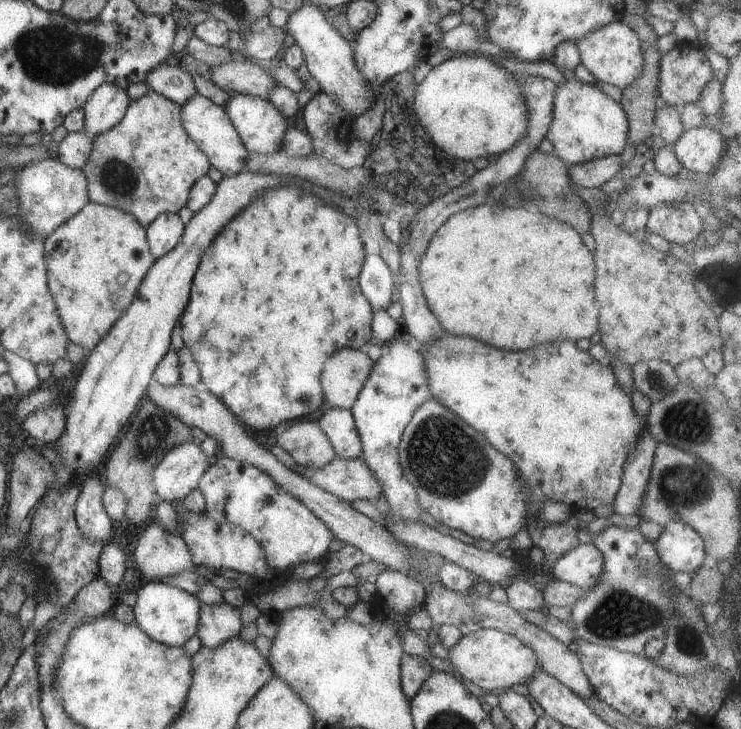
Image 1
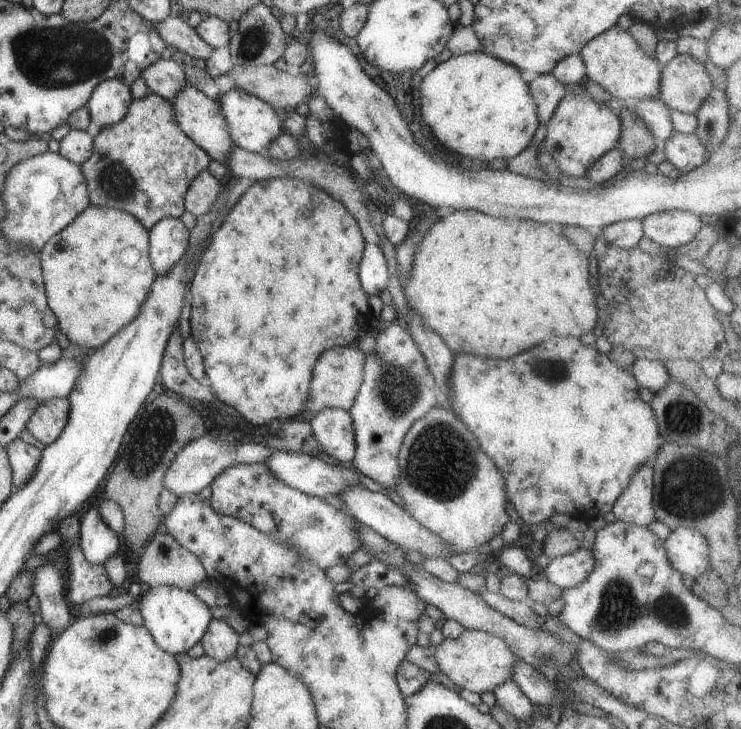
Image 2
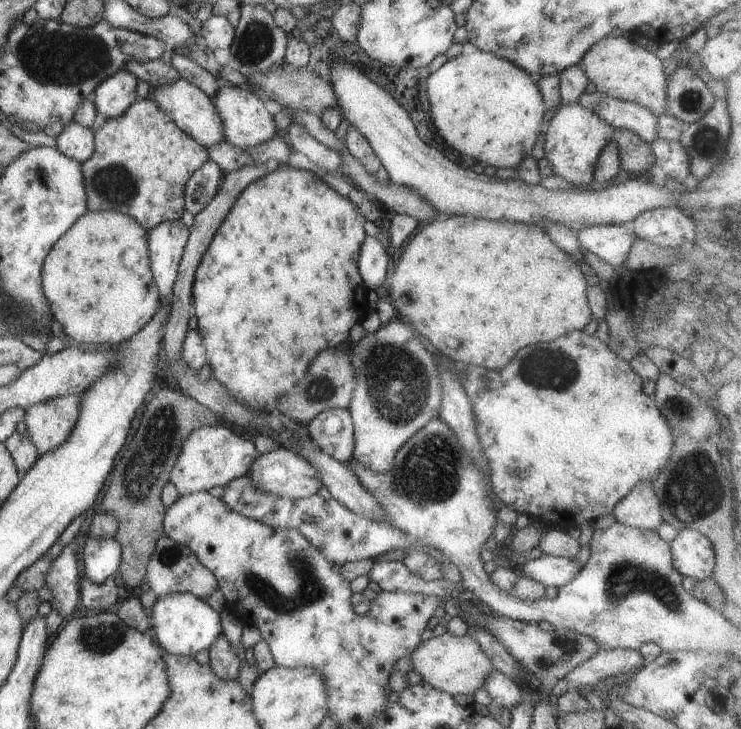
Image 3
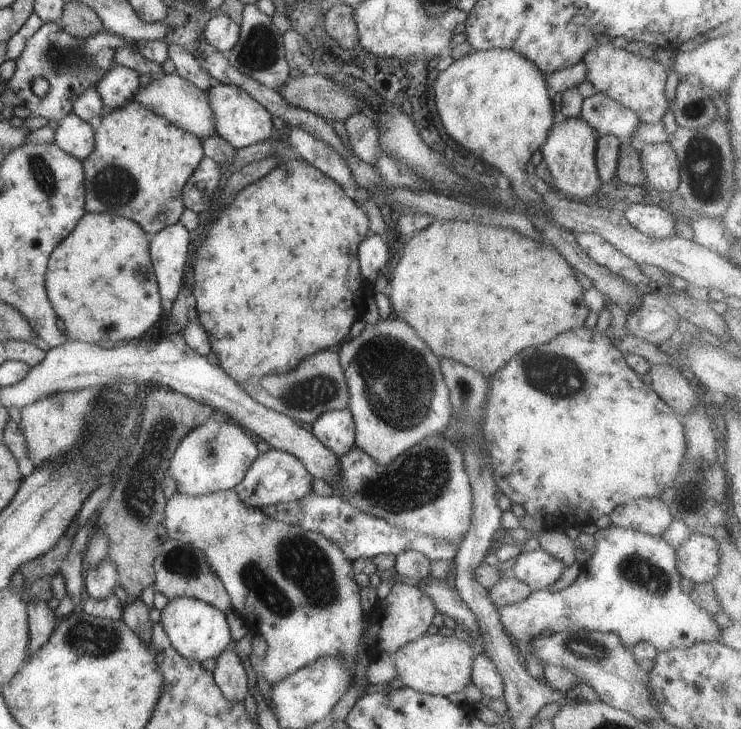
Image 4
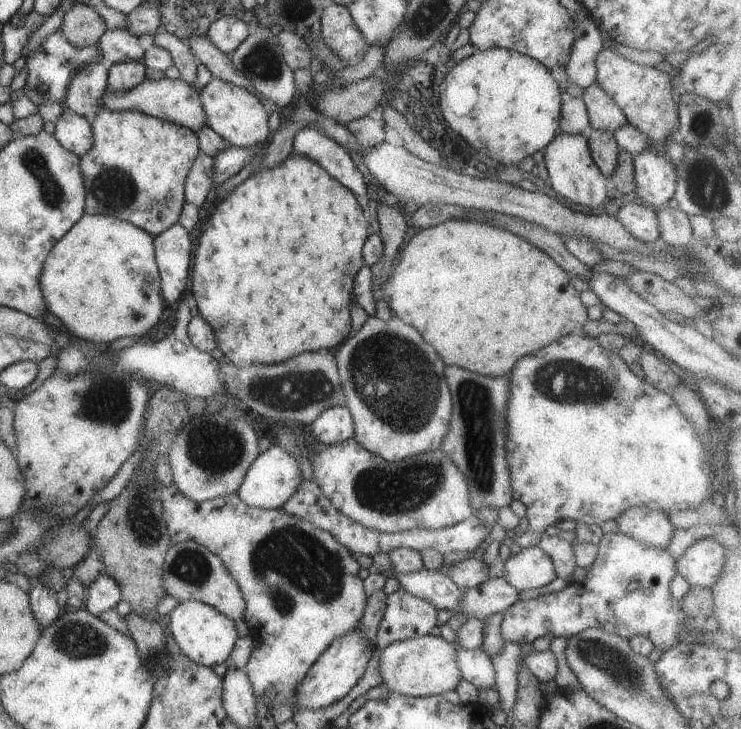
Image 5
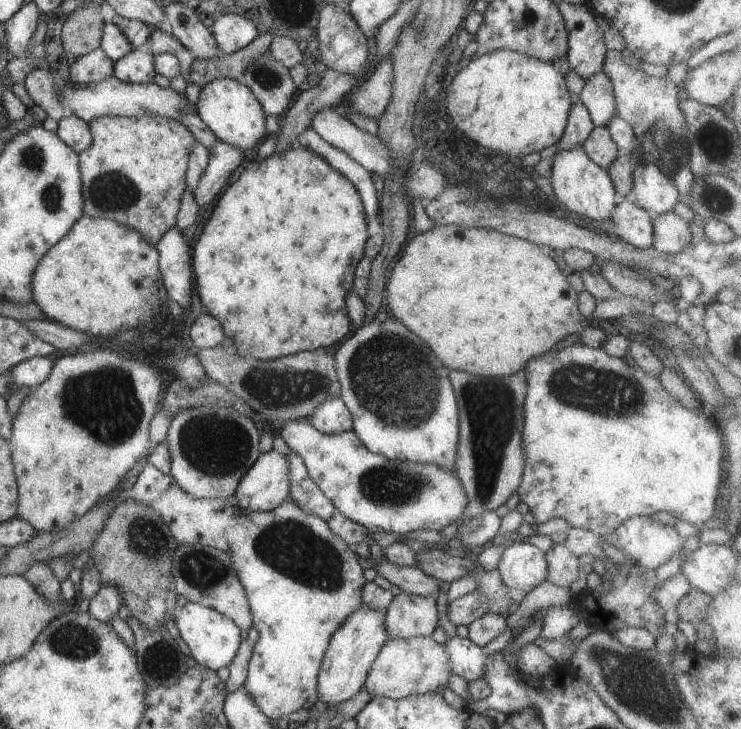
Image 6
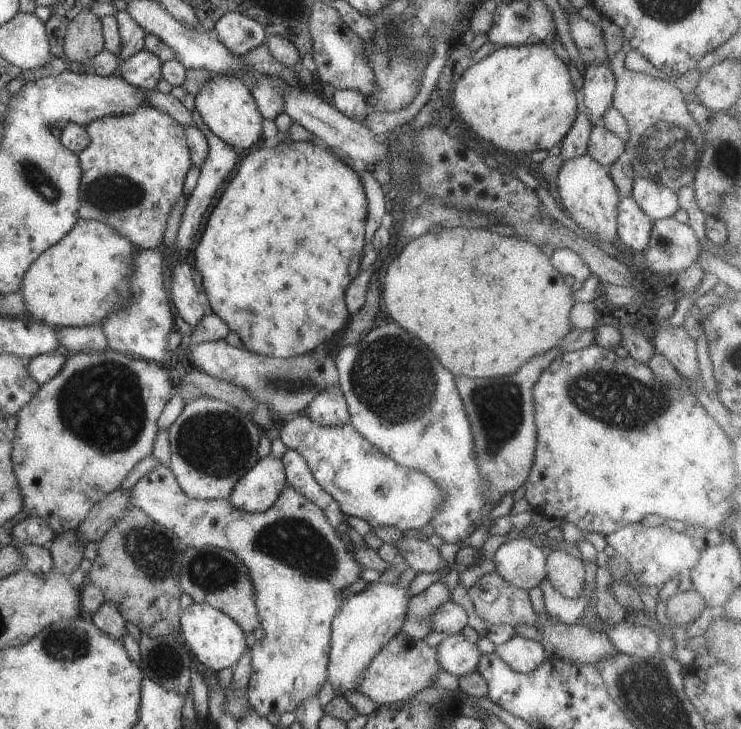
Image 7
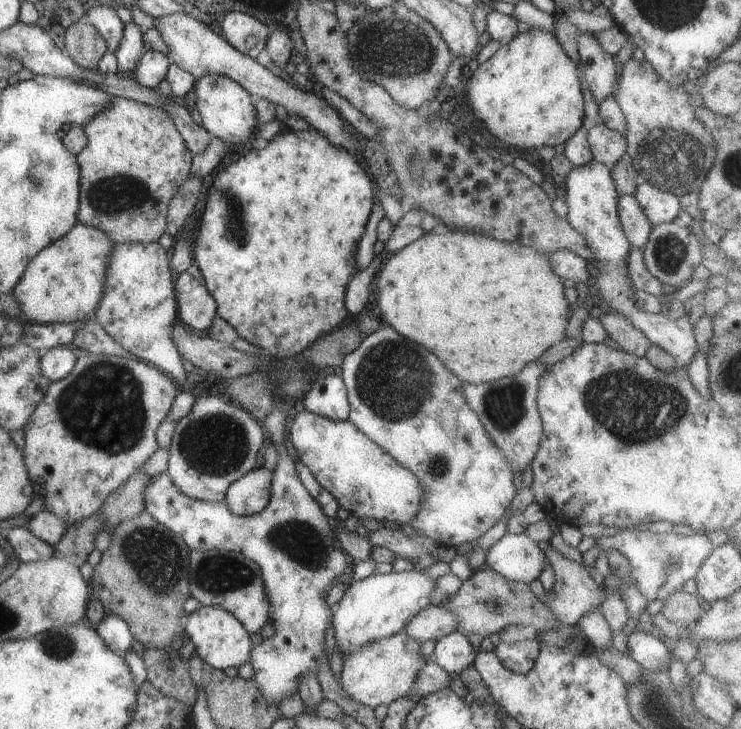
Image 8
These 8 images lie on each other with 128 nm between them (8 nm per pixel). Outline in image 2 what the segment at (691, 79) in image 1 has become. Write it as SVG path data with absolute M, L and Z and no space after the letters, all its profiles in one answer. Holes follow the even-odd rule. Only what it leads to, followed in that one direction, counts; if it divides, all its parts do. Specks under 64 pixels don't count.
M678 53L661 67L657 99L670 110L695 114L717 83L709 65Z

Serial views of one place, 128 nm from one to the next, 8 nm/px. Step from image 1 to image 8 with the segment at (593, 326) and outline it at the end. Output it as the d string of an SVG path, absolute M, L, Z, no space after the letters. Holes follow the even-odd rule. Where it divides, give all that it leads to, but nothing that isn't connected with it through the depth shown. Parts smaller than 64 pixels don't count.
M450 228L446 234L434 234L434 232L424 234L422 238L415 240L396 254L394 253L388 262L382 265L375 280L375 286L378 288L376 304L382 312L381 320L392 326L398 334L430 350L463 383L482 384L518 374L528 364L538 361L548 348L566 337L566 328L568 320L572 316L570 312L572 307L564 295L565 288L562 281L552 271L546 254L537 254L536 251L531 250L528 246L521 246L518 242L496 240L486 234Z

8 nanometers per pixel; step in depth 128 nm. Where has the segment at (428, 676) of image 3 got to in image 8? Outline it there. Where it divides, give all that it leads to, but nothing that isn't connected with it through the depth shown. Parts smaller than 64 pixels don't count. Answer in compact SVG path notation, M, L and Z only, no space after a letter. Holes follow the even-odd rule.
M399 632L390 638L382 638L362 648L354 649L343 658L339 686L356 702L375 709L381 704L388 705L398 698L404 698L412 690L418 672L426 666L426 663L422 643L410 638L405 632Z

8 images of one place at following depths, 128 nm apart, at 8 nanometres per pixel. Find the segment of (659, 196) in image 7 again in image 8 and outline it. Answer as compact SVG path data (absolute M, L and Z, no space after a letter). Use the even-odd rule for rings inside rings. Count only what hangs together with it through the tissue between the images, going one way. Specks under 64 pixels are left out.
M649 183L640 184L633 193L652 226L676 221L680 214L679 197Z

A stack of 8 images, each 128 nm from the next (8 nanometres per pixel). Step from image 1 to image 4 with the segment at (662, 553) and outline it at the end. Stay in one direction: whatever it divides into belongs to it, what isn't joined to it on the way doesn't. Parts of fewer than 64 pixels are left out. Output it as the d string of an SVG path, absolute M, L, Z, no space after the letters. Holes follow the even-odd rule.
M694 532L687 542L675 550L678 573L695 584L715 583L721 572L720 549L714 538Z

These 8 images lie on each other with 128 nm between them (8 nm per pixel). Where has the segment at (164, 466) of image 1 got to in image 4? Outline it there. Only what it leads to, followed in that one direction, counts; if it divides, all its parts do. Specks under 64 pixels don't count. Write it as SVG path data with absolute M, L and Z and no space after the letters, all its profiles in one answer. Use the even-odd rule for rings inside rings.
M208 420L202 426L191 430L178 444L170 459L168 474L177 484L180 494L200 496L218 491L233 489L242 482L255 458L258 458L258 445L246 429L234 421L216 422Z

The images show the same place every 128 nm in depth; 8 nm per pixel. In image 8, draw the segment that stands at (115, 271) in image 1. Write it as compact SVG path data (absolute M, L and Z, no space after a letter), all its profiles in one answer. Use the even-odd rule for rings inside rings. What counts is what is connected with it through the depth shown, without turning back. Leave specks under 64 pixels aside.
M76 223L68 234L34 255L13 290L24 319L38 324L87 323L102 300L112 248L114 242L102 230Z

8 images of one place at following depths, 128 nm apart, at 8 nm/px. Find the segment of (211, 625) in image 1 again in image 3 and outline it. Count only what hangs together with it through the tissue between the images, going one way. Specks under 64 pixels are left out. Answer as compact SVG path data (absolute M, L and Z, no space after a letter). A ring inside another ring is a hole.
M224 634L222 636L218 636L218 640L208 648L208 663L211 666L212 670L218 674L218 676L222 676L222 678L237 678L238 671L240 670L240 658L238 657L238 653L236 647L230 644L230 641Z

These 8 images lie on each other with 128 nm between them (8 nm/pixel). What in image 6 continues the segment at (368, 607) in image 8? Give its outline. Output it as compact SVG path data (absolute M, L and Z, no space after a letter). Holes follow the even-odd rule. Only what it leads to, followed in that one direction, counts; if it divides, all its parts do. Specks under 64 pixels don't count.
M361 604L358 610L350 614L342 626L334 631L319 666L318 701L337 705L362 690L372 662L389 639L384 620L386 612L370 610Z

